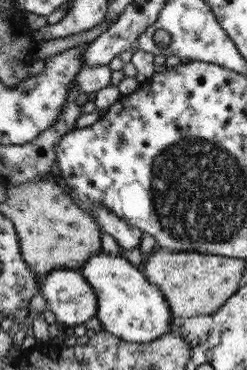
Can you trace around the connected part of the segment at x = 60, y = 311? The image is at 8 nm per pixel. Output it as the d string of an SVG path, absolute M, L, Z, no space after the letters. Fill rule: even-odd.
M80 270L51 271L42 286L42 296L61 325L73 327L97 315L96 293Z

